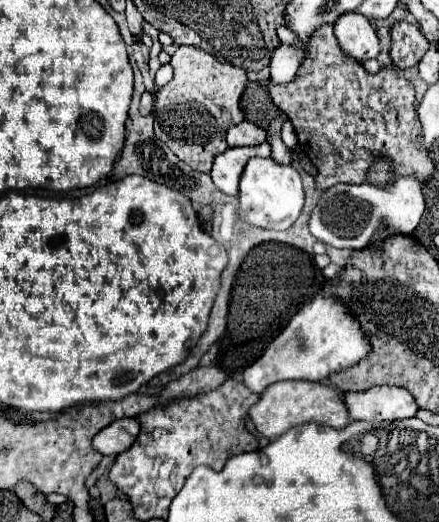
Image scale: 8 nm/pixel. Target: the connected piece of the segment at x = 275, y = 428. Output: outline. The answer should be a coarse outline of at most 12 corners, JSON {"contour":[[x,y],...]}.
{"contour":[[309,381],[269,385],[249,409],[267,439],[309,421],[341,429],[341,393]]}

